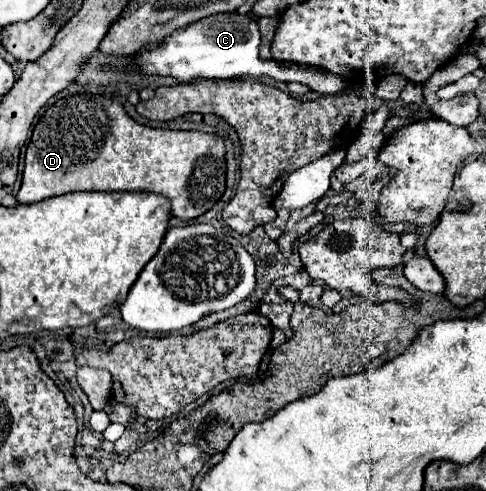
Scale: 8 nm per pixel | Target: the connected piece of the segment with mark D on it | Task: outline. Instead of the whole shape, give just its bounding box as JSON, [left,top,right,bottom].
[16,94,226,220]

